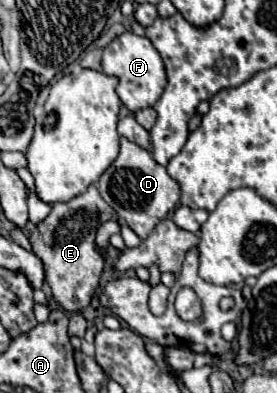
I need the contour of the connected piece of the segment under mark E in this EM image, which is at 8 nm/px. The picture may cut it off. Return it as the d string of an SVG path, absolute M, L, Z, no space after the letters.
M89 187L87 193L79 199L71 199L69 203L55 203L49 217L37 225L37 229L31 235L33 253L43 259L47 283L51 285L55 301L69 313L77 313L85 309L99 285L99 277L103 273L103 267L107 261L115 259L121 251L115 247L107 247L105 255L97 251L93 229L97 229L105 221L117 221L113 209L105 205L99 191L95 187Z

